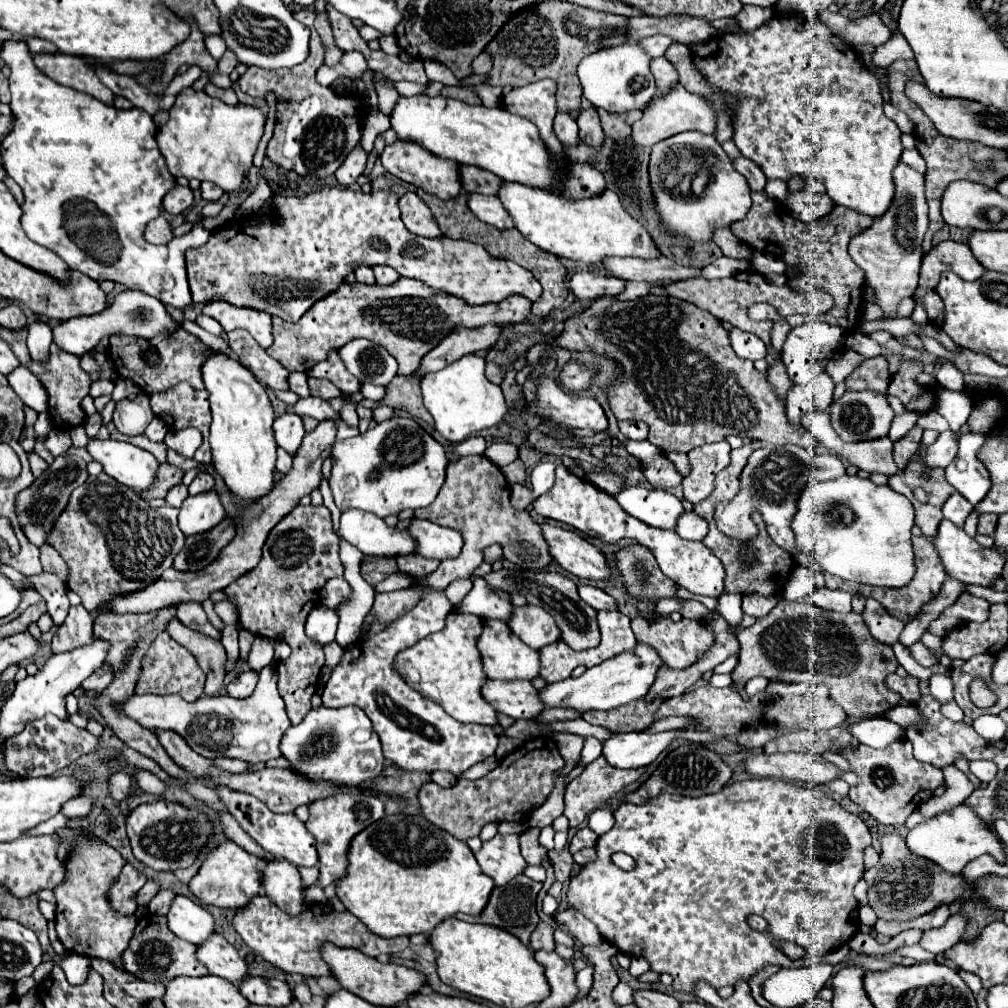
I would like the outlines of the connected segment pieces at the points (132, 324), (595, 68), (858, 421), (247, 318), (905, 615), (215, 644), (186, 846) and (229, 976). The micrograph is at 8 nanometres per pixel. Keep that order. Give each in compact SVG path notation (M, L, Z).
M124 290L120 292L112 304L108 304L102 312L94 314L94 316L78 316L78 318L70 318L66 322L60 322L52 334L54 334L54 342L58 344L58 348L72 352L76 356L82 356L86 352L92 352L98 342L102 338L110 338L114 334L126 334L126 336L138 336L138 338L154 338L160 334L170 334L180 330L180 322L176 322L170 312L166 310L166 306L158 300L158 298L150 298L138 290Z
M622 44L588 54L578 66L578 78L584 96L596 106L608 112L642 110L656 92L656 82L650 74L650 56L638 44Z
M864 390L864 392L844 392L844 396L838 402L830 404L830 416L832 416L832 428L844 442L860 442L888 436L894 412L884 392Z
M216 300L208 302L202 314L216 318L226 332L234 328L248 330L262 348L268 348L272 344L272 324L270 324L272 316L266 312L258 312L254 308L234 308L224 300Z
M924 536L912 538L912 544L914 544L916 574L914 574L914 578L910 580L910 584L906 584L906 588L870 588L870 590L864 590L864 592L862 592L860 586L858 586L856 592L854 592L854 594L862 594L862 596L866 596L866 598L874 598L874 600L882 602L882 606L884 606L892 616L898 616L898 618L902 618L902 620L906 620L906 622L912 620L912 618L918 614L918 610L922 608L924 602L928 602L932 596L938 594L942 582L946 580L946 572L944 572L944 566L942 566L942 562L940 562L940 558L938 558L938 552L934 550L934 544L932 544L928 538L924 538Z
M178 618L170 620L170 624L166 624L166 632L178 644L182 644L186 650L190 650L196 656L200 668L206 674L204 694L208 694L208 696L218 694L224 688L224 678L226 678L226 670L224 670L226 650L220 644L220 640L214 640L210 636L184 628L184 624Z
M156 800L148 804L140 804L126 818L126 832L132 844L134 856L152 870L178 870L188 868L198 850L206 844L212 834L212 824L208 824L206 816L198 810L188 810L178 802Z
M220 934L210 936L206 944L198 944L196 956L210 974L216 974L228 982L236 984L246 978L246 962L238 956L236 948Z

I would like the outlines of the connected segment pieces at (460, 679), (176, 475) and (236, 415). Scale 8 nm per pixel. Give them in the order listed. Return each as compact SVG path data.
M452 612L446 616L446 624L440 632L426 636L422 642L402 650L394 658L394 670L408 680L408 686L422 696L440 704L452 718L460 722L496 724L496 710L480 696L480 686L486 680L482 672L482 660L476 648L476 640L482 634L482 618L474 614Z
M160 464L158 468L158 484L154 484L154 488L148 488L146 492L140 492L140 496L144 500L150 498L162 498L174 484L178 484L182 480L184 472L180 468L174 468L170 464Z
M206 350L208 354L202 364L202 380L210 394L212 410L212 466L224 478L226 486L238 496L240 504L252 502L272 490L272 474L276 462L276 440L272 432L274 408L266 388L246 366L220 350Z

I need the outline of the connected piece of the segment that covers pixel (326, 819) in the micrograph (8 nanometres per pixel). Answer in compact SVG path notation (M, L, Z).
M346 792L346 794L334 794L328 798L314 800L308 804L310 818L306 820L308 832L312 832L318 848L318 868L320 868L320 886L326 888L334 880L342 878L346 874L346 852L350 840L364 830L368 824L380 820L384 816L384 802L378 796L364 794L364 792Z

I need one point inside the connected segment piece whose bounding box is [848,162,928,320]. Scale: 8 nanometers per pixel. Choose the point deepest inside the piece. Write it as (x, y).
(889, 251)

